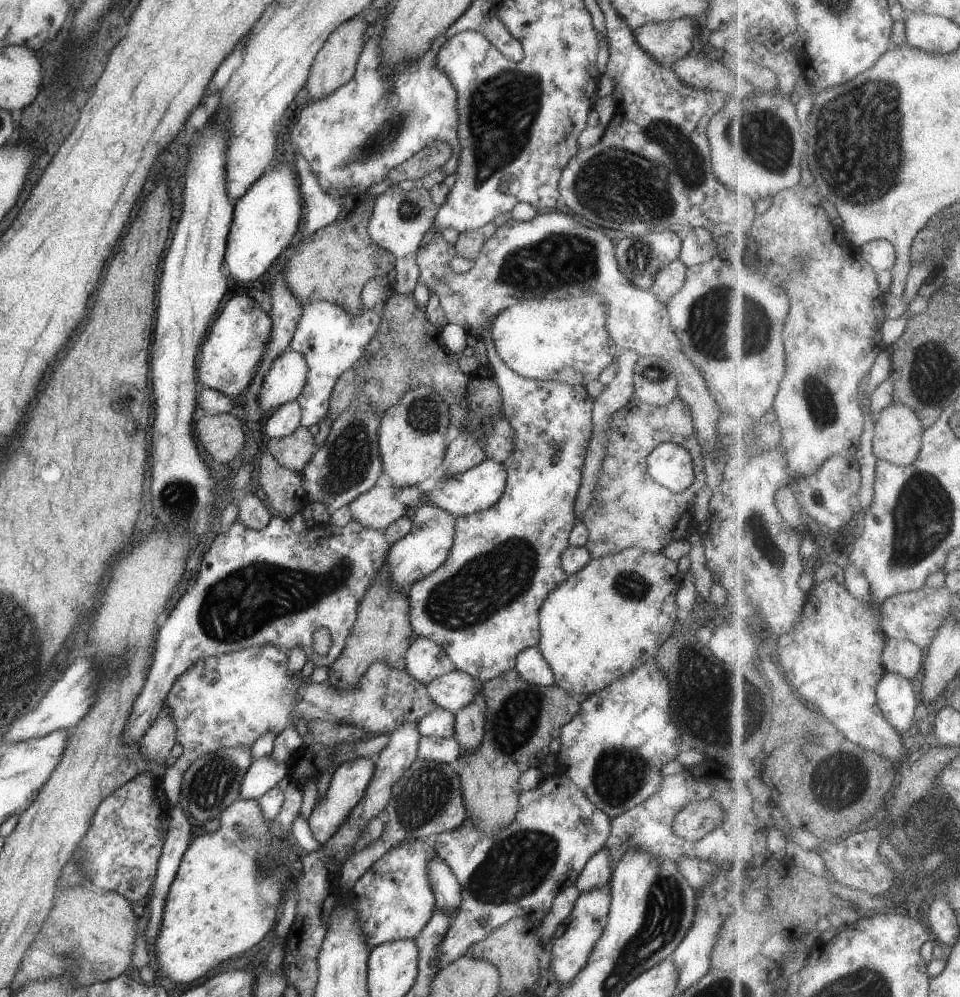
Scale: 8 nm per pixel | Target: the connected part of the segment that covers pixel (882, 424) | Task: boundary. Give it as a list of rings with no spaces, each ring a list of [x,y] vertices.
[[[892,403],[880,415],[875,451],[882,459],[905,467],[918,462],[925,447],[927,427],[911,406]]]

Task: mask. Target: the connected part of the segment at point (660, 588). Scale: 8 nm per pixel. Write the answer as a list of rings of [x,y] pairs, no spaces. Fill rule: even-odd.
[[[630,547],[624,549],[622,552],[618,552],[618,554],[607,557],[593,557],[580,572],[570,575],[565,581],[562,581],[562,584],[559,584],[550,592],[539,610],[540,638],[537,647],[540,649],[544,660],[546,660],[552,669],[555,684],[575,695],[593,695],[595,692],[606,688],[606,685],[624,676],[626,672],[642,666],[650,658],[655,658],[660,646],[671,635],[678,616],[678,608],[675,600],[683,576],[678,565],[677,561],[666,557],[662,552],[653,553],[638,547]]]

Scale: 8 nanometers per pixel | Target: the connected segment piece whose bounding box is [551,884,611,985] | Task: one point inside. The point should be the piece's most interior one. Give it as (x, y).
(575, 937)

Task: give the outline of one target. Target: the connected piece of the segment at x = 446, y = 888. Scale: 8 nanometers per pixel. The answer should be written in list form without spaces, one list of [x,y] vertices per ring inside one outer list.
[[[438,856],[430,859],[429,881],[435,896],[435,908],[454,920],[463,901],[462,887],[451,868]]]

